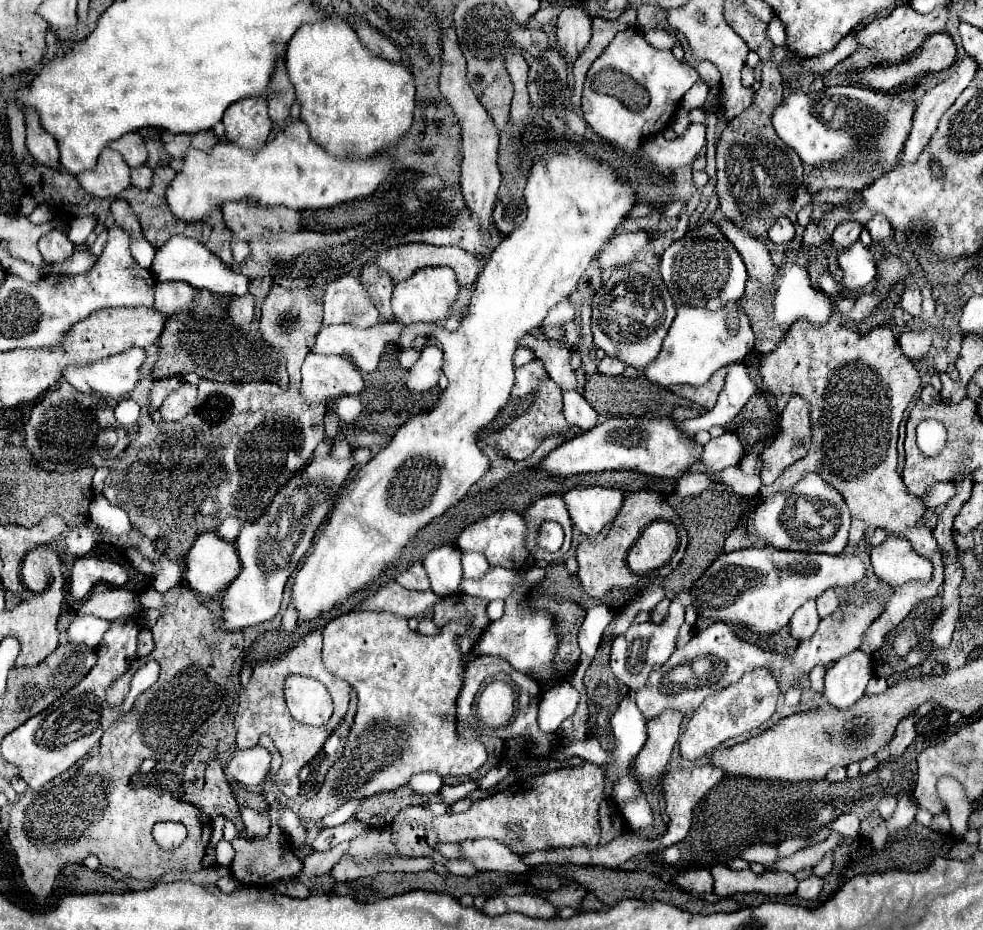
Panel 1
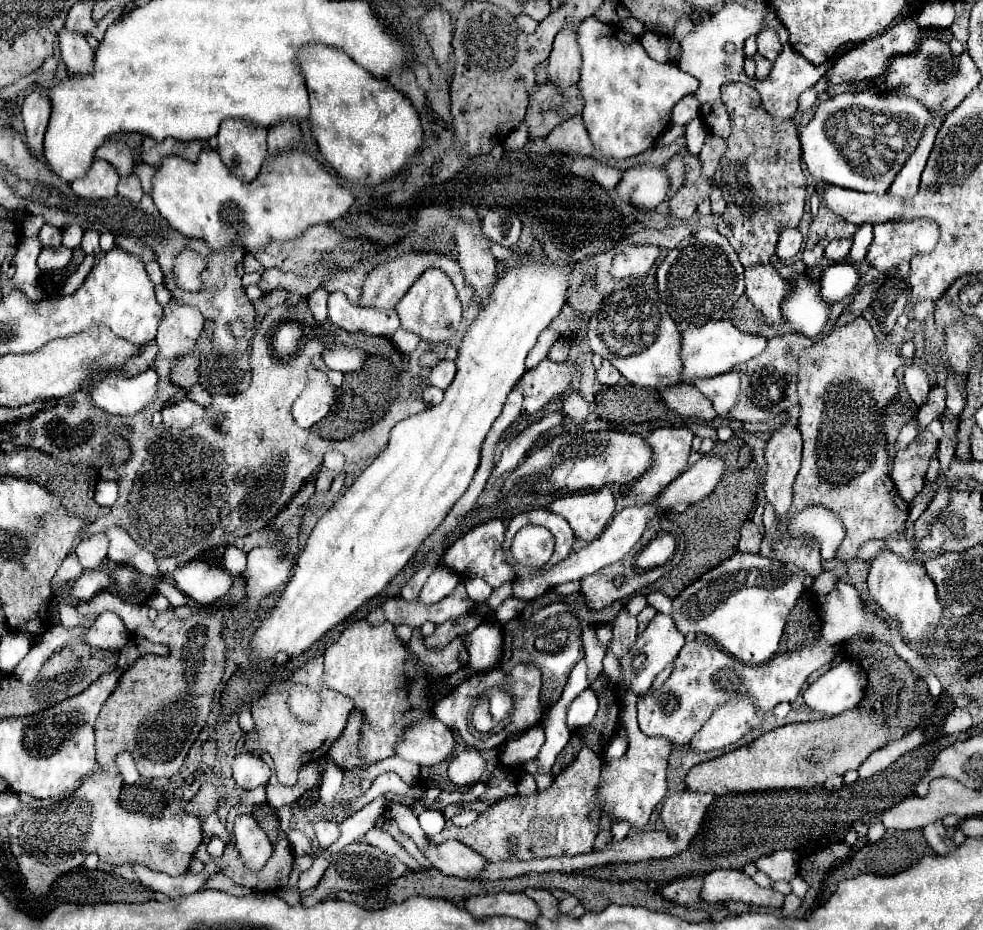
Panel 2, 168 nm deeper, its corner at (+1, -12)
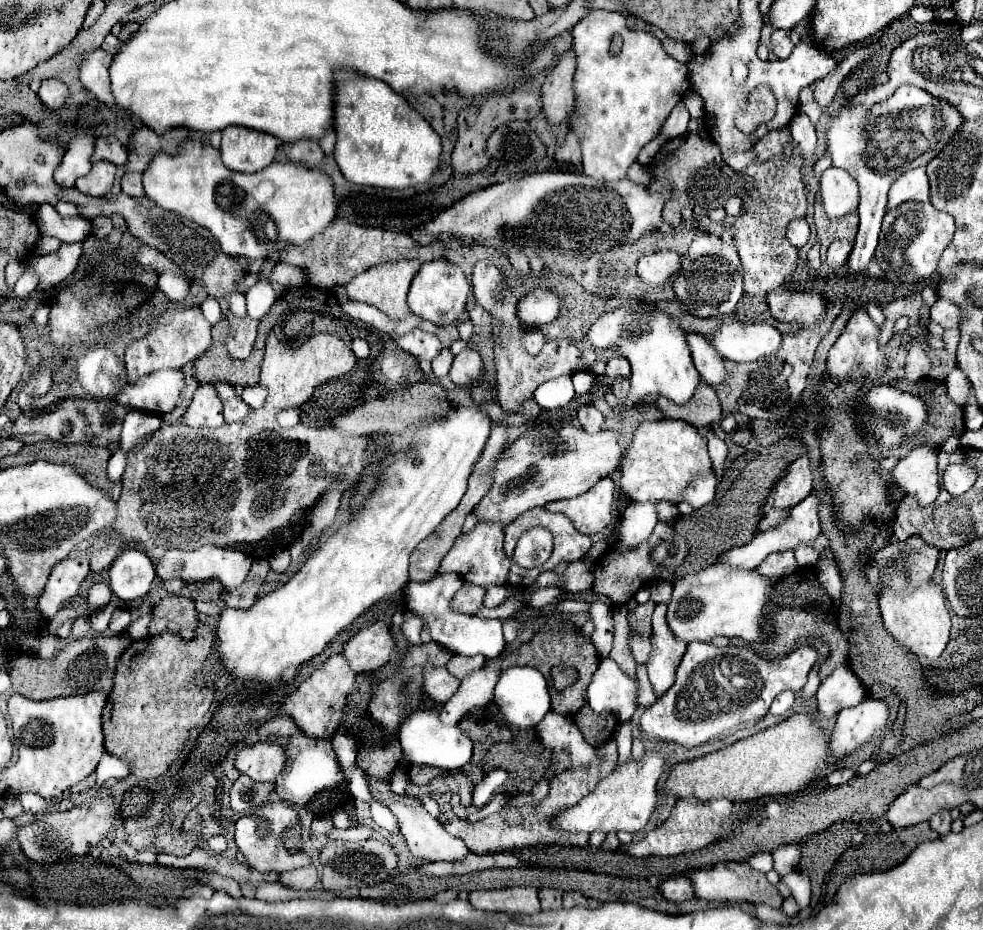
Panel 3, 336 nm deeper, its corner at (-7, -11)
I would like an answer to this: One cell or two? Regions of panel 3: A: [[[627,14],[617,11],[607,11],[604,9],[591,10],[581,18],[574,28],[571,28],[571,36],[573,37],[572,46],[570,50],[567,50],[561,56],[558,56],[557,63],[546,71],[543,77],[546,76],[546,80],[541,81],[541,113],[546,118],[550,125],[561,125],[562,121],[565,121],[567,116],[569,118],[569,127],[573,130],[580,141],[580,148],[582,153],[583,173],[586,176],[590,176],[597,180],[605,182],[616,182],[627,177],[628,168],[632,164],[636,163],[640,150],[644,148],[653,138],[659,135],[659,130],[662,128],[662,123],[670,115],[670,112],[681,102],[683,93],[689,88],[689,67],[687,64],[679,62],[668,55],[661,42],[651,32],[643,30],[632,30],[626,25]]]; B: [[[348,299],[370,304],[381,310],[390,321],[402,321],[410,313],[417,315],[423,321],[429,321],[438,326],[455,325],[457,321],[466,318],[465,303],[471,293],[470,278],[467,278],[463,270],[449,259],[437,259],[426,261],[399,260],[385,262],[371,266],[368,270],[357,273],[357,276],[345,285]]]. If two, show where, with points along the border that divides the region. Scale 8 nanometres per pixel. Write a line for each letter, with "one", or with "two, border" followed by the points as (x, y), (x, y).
A: two, border (571, 47), (575, 66), (573, 73), (574, 107), (570, 115)
B: two, border (421, 263), (410, 282), (406, 295), (406, 302), (411, 312)

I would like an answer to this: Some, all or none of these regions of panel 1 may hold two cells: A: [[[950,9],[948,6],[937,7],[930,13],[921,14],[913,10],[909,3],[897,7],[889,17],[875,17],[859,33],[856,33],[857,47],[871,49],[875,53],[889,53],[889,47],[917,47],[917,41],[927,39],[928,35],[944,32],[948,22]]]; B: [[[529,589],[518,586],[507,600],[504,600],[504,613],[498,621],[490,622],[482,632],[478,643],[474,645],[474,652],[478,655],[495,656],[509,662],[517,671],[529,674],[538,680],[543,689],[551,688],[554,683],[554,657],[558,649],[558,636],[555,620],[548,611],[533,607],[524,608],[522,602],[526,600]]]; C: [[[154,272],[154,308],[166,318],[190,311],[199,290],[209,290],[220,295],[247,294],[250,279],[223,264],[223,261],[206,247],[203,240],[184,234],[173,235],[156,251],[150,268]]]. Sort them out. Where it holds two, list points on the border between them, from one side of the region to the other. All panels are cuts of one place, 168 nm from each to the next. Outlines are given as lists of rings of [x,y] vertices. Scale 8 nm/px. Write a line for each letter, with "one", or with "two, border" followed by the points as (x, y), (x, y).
A: one
B: one
C: two, border (156, 282), (180, 280), (190, 284), (197, 290)

